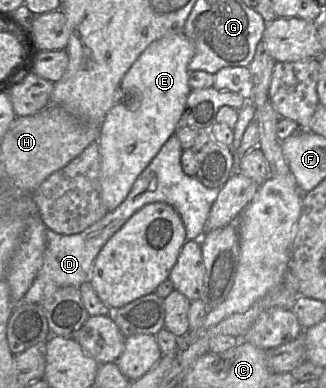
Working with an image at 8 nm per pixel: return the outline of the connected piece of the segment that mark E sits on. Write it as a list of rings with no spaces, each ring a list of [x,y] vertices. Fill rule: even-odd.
[[[183,33],[163,37],[152,42],[122,78],[98,138],[100,196],[107,212],[125,200],[140,173],[176,129],[183,126],[181,116],[191,91],[188,64],[194,52],[193,42]]]

